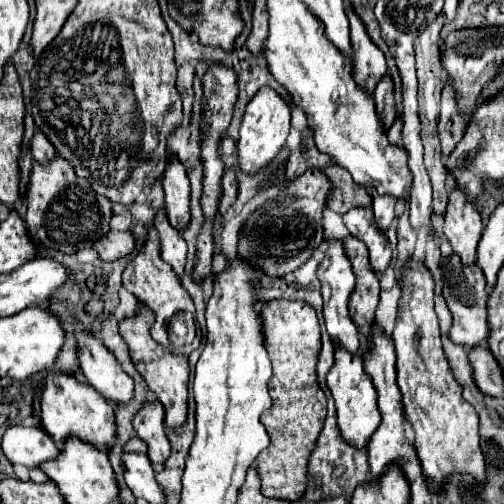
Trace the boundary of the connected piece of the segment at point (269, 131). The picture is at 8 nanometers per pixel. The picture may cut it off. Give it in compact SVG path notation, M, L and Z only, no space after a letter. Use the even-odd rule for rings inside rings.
M263 86L247 104L241 122L237 138L237 158L241 170L245 170L247 174L255 174L261 166L271 162L277 156L277 152L283 148L289 130L291 130L291 104L285 98L281 98L271 86Z

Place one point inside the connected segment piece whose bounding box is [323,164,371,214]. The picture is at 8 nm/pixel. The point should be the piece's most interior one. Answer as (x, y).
(346, 194)

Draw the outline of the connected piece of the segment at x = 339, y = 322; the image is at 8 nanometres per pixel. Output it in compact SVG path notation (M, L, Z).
M327 239L329 242L329 250L325 254L325 260L323 264L319 266L319 280L321 280L321 292L323 292L323 316L325 316L325 326L327 326L327 332L329 336L339 342L339 346L343 346L349 354L357 354L359 352L359 332L357 332L357 326L353 324L351 316L349 316L349 310L347 310L347 302L349 302L349 296L355 288L355 276L351 272L351 264L345 256L345 250L343 250L343 242L341 240Z

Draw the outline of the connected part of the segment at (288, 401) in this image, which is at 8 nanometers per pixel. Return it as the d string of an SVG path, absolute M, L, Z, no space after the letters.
M269 300L261 316L269 358L273 362L273 376L269 380L273 406L261 416L271 446L257 456L261 492L269 498L299 500L307 490L307 458L315 450L319 430L323 430L327 406L327 398L317 382L319 320L315 308L301 300Z

